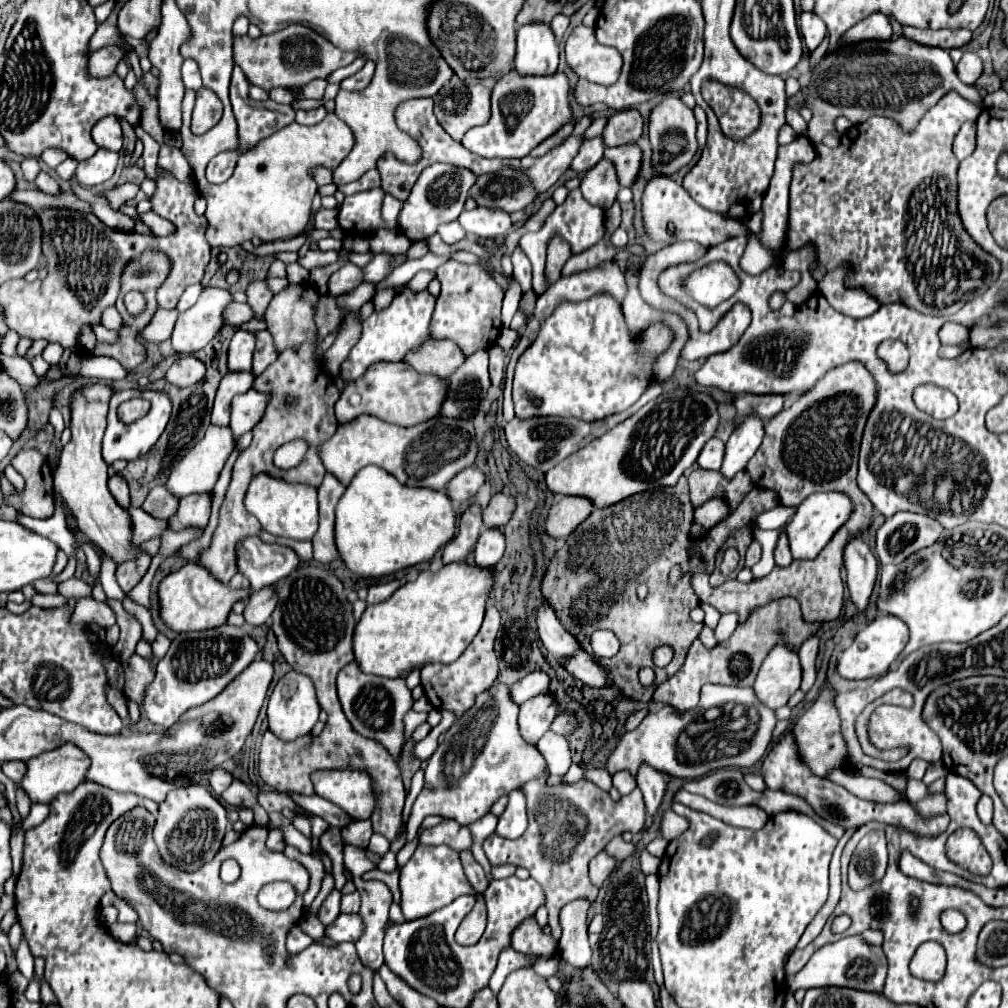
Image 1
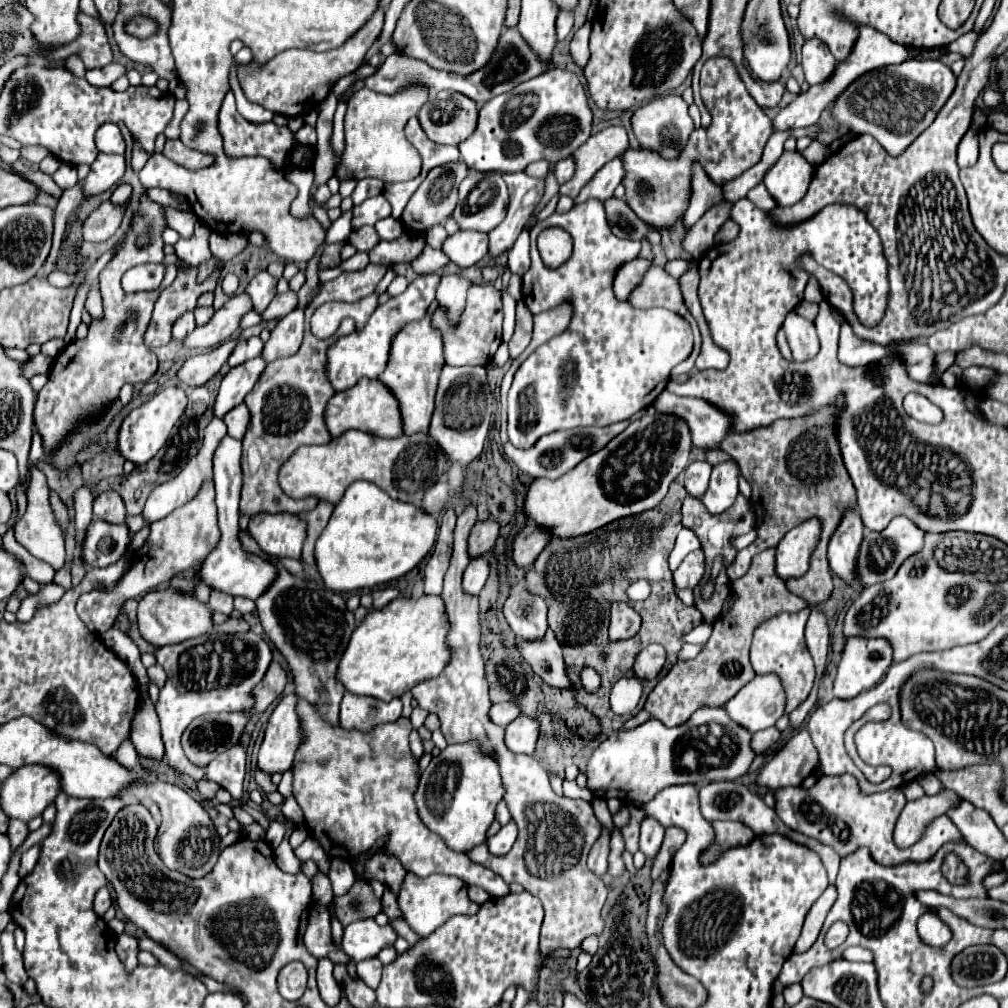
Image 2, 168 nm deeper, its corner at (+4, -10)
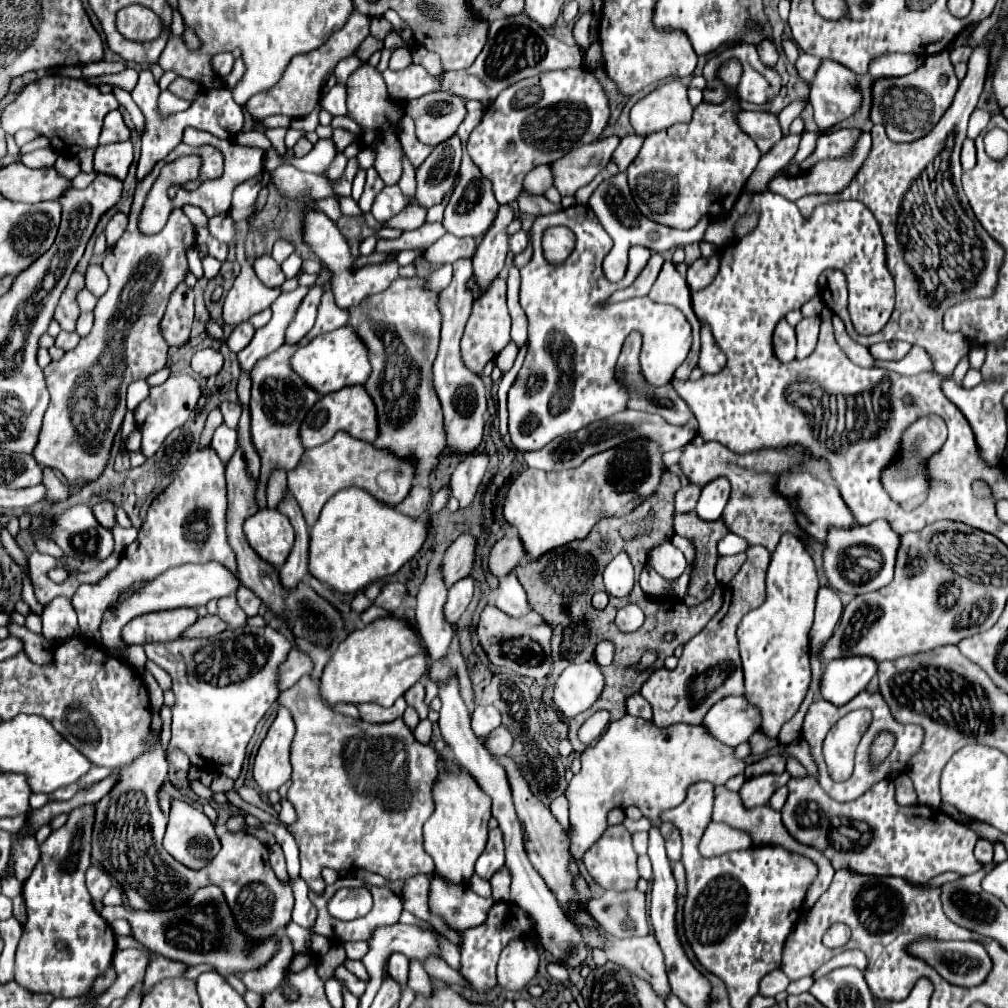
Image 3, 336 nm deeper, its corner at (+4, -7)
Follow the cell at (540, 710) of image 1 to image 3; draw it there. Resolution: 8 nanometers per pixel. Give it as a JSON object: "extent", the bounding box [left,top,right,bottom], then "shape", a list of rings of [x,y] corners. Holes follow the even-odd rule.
{"extent":[486,727,514,755],"shape":[[[496,727],[488,737],[486,737],[486,747],[494,755],[506,755],[514,745],[514,735],[504,727]]]}

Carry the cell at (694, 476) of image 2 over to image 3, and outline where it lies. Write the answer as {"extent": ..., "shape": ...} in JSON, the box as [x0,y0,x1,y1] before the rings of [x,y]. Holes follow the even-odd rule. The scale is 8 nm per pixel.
{"extent":[676,483,702,513],"shape":[[[688,483],[686,487],[682,487],[676,493],[676,513],[694,511],[696,503],[698,503],[698,497],[700,497],[700,491],[702,491],[702,487],[696,485],[696,483]]]}

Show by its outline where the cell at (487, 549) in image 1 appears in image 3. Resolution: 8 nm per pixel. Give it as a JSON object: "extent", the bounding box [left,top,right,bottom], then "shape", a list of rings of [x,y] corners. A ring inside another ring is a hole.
{"extent":[446,575,476,623],"shape":[[[470,575],[460,579],[458,583],[454,583],[450,587],[448,601],[446,601],[446,619],[448,619],[448,623],[456,623],[460,619],[460,615],[464,613],[464,609],[468,607],[468,603],[474,597],[474,589],[476,589],[476,581]]]}

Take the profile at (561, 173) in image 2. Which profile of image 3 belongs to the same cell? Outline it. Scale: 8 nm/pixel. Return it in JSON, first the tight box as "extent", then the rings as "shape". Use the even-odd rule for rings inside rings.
{"extent":[524,165,554,193],"shape":[[[550,165],[534,167],[524,179],[524,189],[530,193],[546,193],[550,187],[554,187],[554,173]]]}

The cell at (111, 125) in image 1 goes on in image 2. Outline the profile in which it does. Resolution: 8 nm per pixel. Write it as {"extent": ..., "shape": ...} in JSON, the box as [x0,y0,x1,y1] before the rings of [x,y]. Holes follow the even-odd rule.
{"extent":[96,122,126,154],"shape":[[[106,122],[106,124],[102,124],[98,128],[98,132],[96,132],[96,146],[98,146],[100,152],[106,152],[106,154],[124,154],[124,150],[126,150],[122,132],[112,122]]]}

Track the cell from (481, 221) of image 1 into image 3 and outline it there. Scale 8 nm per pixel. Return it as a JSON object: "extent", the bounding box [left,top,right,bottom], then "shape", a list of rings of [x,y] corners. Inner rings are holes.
{"extent":[426,233,476,265],"shape":[[[446,233],[440,237],[428,251],[426,259],[436,265],[446,265],[446,263],[456,263],[458,259],[472,259],[476,253],[476,241],[472,237],[454,237]]]}

